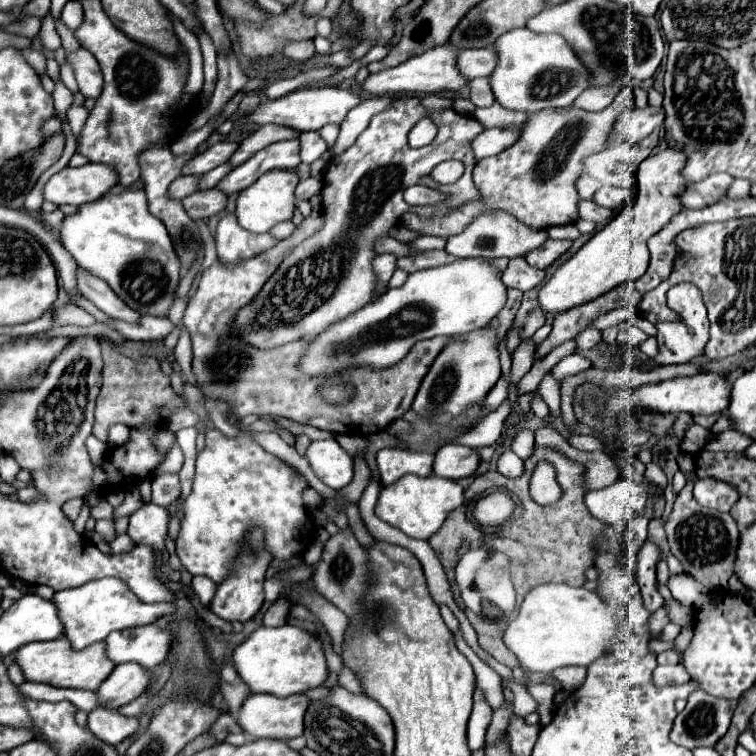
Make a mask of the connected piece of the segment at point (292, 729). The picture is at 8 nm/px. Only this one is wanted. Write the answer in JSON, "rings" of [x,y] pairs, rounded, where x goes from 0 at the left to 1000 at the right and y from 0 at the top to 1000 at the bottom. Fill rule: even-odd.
{"rings":[[[332,918],[316,942],[313,958],[321,963],[321,968],[337,979],[337,976],[366,976],[366,979],[382,979],[401,971],[401,942],[406,939],[409,926],[398,918],[366,923],[358,918]]]}

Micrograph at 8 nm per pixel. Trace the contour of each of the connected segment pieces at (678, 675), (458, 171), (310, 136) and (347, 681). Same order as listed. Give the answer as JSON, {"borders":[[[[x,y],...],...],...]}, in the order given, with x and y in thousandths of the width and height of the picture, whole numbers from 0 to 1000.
{"borders":[[[[898,878],[893,881],[869,881],[864,889],[864,902],[869,907],[901,907],[906,902],[911,902],[909,886]]],[[[599,212],[586,214],[586,217],[581,217],[581,220],[573,225],[573,235],[575,235],[575,241],[581,241],[581,243],[602,241],[602,238],[607,238],[610,230],[612,230],[612,217],[599,214]]],[[[401,175],[396,185],[398,185],[398,214],[401,217],[414,217],[433,201],[433,190],[422,183],[419,175]]],[[[454,878],[454,885],[448,893],[448,903],[463,915],[479,918],[480,911],[472,894]]]]}

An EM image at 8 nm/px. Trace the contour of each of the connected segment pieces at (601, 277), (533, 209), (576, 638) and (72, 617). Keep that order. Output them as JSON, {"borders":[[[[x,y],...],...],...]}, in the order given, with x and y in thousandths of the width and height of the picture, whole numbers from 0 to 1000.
{"borders":[[[[880,196],[869,204],[856,206],[843,228],[843,265],[837,272],[827,275],[816,288],[811,288],[798,304],[792,304],[761,339],[737,354],[729,370],[713,386],[713,402],[721,413],[745,413],[750,407],[766,405],[771,399],[787,397],[790,392],[806,386],[808,381],[845,370],[858,352],[856,317],[869,310],[893,283],[903,280],[901,254],[909,249],[903,235],[903,222],[909,217],[909,204],[903,198]]],[[[821,116],[808,140],[795,148],[774,148],[774,146],[750,146],[737,151],[724,143],[718,148],[705,151],[697,159],[697,169],[692,180],[671,198],[657,204],[655,209],[636,212],[626,225],[626,241],[636,254],[634,270],[610,272],[604,280],[583,286],[578,291],[557,291],[554,286],[538,280],[530,294],[536,302],[554,307],[557,312],[583,312],[594,315],[599,310],[612,307],[634,283],[647,278],[668,278],[679,283],[689,296],[700,302],[726,302],[758,296],[766,288],[766,254],[761,241],[771,230],[771,212],[782,204],[790,204],[806,193],[806,183],[819,153],[837,140],[835,116]]],[[[716,772],[694,788],[689,810],[665,839],[665,849],[684,868],[700,907],[724,902],[734,884],[779,881],[816,839],[819,828],[787,783],[750,772]]],[[[134,765],[110,775],[73,783],[70,799],[83,825],[83,841],[94,849],[94,857],[107,860],[123,849],[134,849],[149,833],[165,833],[176,828],[192,828],[208,817],[231,810],[231,799],[192,799],[187,796],[160,767]]]]}

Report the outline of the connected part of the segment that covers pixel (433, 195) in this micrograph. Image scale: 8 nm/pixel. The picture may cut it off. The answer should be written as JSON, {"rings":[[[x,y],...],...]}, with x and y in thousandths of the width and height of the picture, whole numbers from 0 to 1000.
{"rings":[[[544,246],[536,251],[536,267],[549,272],[570,272],[578,267],[586,267],[589,257],[565,246]]]}

